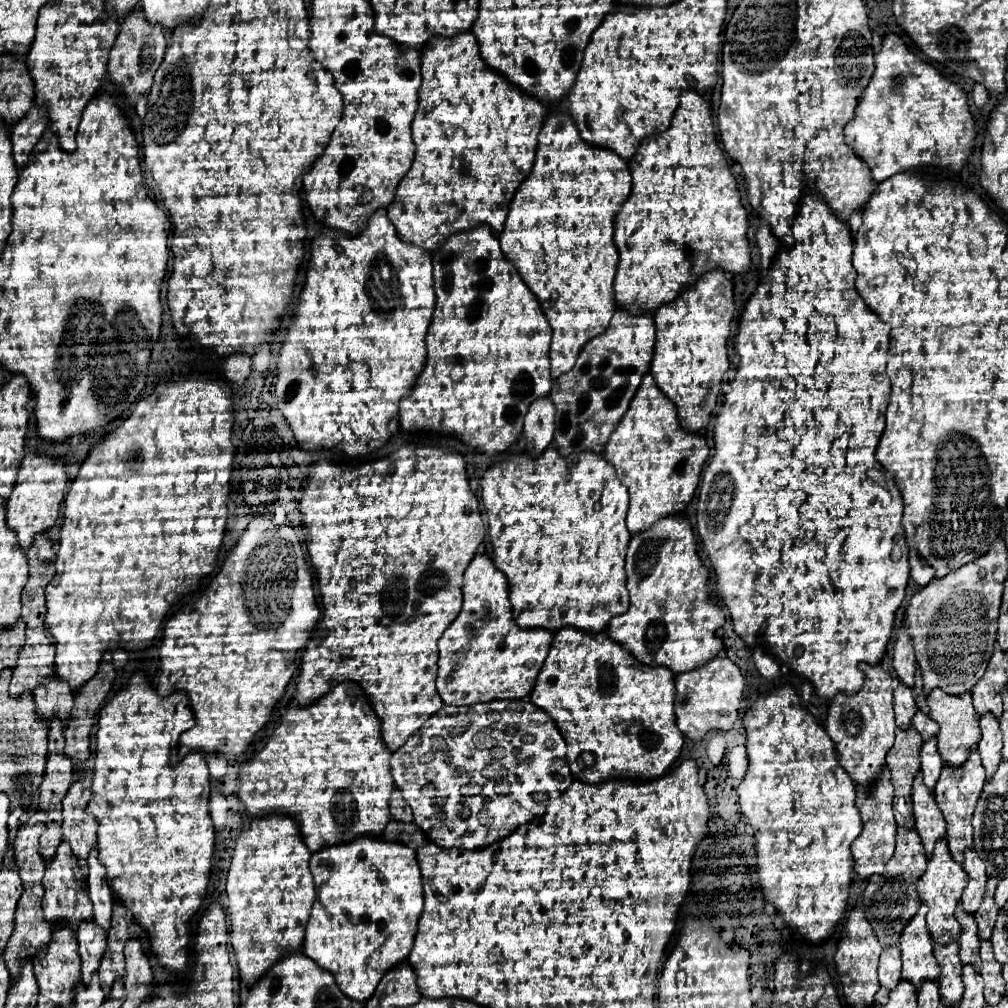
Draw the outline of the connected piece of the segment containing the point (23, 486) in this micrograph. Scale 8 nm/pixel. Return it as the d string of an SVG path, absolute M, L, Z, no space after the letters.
M32 453L24 457L24 463L18 475L18 483L12 489L12 495L6 503L6 525L8 529L16 531L20 549L24 553L32 547L36 533L44 533L56 525L58 515L60 515L60 505L68 493L66 487L68 487L68 477L66 477L66 467L62 459L40 457Z

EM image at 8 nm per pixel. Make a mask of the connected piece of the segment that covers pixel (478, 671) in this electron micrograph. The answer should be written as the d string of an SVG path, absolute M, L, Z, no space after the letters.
M476 555L464 573L464 605L452 625L438 639L438 679L436 689L446 705L474 705L494 699L522 699L530 695L536 677L550 651L550 631L520 631L512 619L512 607L508 599L508 581L498 571L488 555Z

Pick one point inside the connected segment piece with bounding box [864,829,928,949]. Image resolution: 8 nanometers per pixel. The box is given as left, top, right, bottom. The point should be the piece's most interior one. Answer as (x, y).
(890, 900)

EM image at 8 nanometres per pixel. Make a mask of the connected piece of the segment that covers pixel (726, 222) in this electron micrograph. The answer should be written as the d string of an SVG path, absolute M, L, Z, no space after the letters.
M682 93L672 125L664 133L656 133L646 139L628 167L632 173L632 193L622 205L614 225L614 243L620 253L614 291L620 309L626 309L630 315L654 315L656 309L674 301L686 287L696 285L696 281L708 271L720 269L732 275L748 273L748 219L744 219L736 179L732 177L730 167L718 147L710 107L700 93Z

